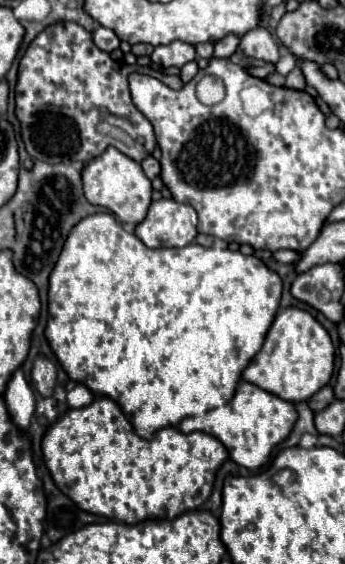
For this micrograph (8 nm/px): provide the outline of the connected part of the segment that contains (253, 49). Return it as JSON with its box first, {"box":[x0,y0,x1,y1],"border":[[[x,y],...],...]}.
{"box":[240,26,280,62],"border":[[[262,26],[250,30],[242,36],[240,48],[248,58],[256,58],[256,60],[264,60],[264,62],[276,62],[280,58],[278,44],[276,44],[272,32]]]}

